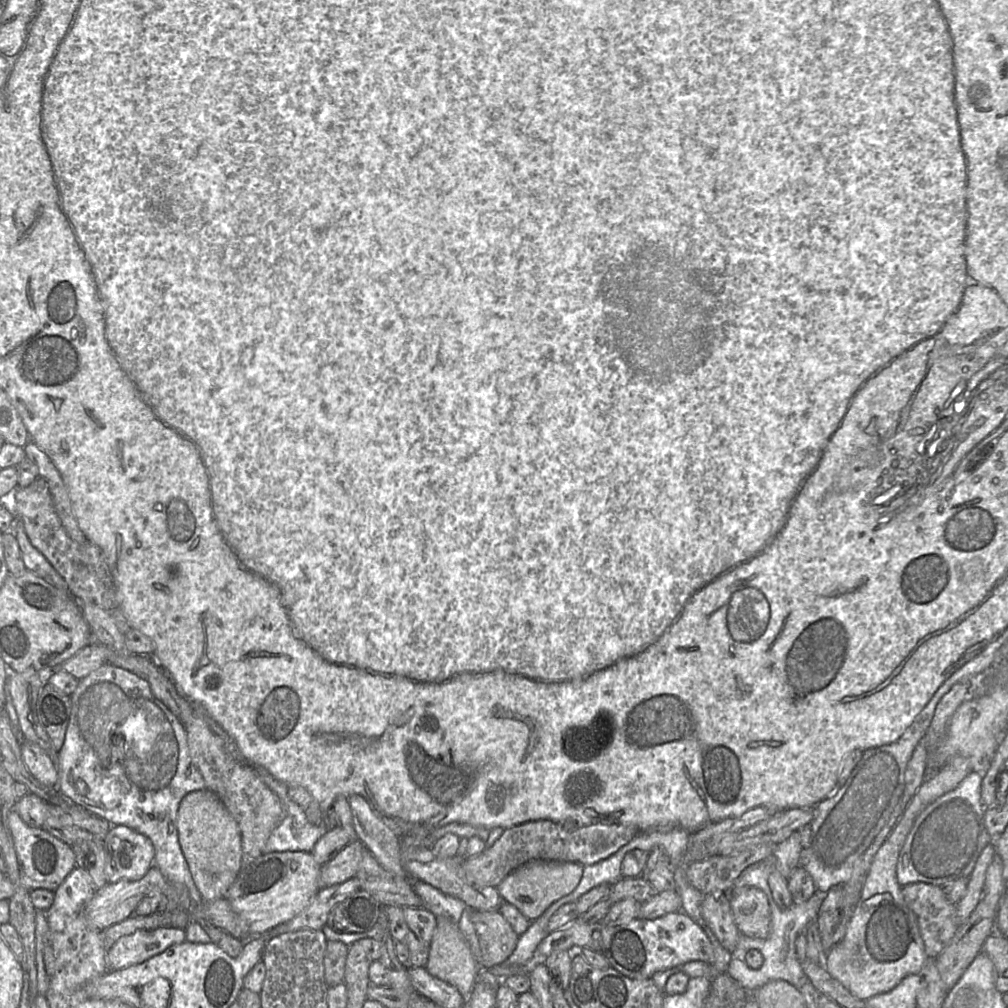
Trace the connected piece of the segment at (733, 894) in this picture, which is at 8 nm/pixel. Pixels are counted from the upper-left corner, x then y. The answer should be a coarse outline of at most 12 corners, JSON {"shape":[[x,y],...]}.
{"shape":[[755,887],[727,894],[740,933],[766,938],[768,895]]}

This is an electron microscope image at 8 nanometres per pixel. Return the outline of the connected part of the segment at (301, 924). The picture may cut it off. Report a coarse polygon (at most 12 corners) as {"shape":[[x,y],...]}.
{"shape":[[355,876],[321,888],[281,933],[322,930],[331,909],[359,889]]}

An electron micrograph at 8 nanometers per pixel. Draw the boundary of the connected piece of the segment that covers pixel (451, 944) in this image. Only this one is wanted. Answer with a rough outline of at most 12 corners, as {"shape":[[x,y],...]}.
{"shape":[[437,918],[426,969],[472,993],[479,965],[458,924]]}

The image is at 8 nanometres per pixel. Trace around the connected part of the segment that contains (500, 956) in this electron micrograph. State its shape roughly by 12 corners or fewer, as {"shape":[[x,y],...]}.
{"shape":[[468,908],[489,969],[503,963],[519,935],[500,911]]}

